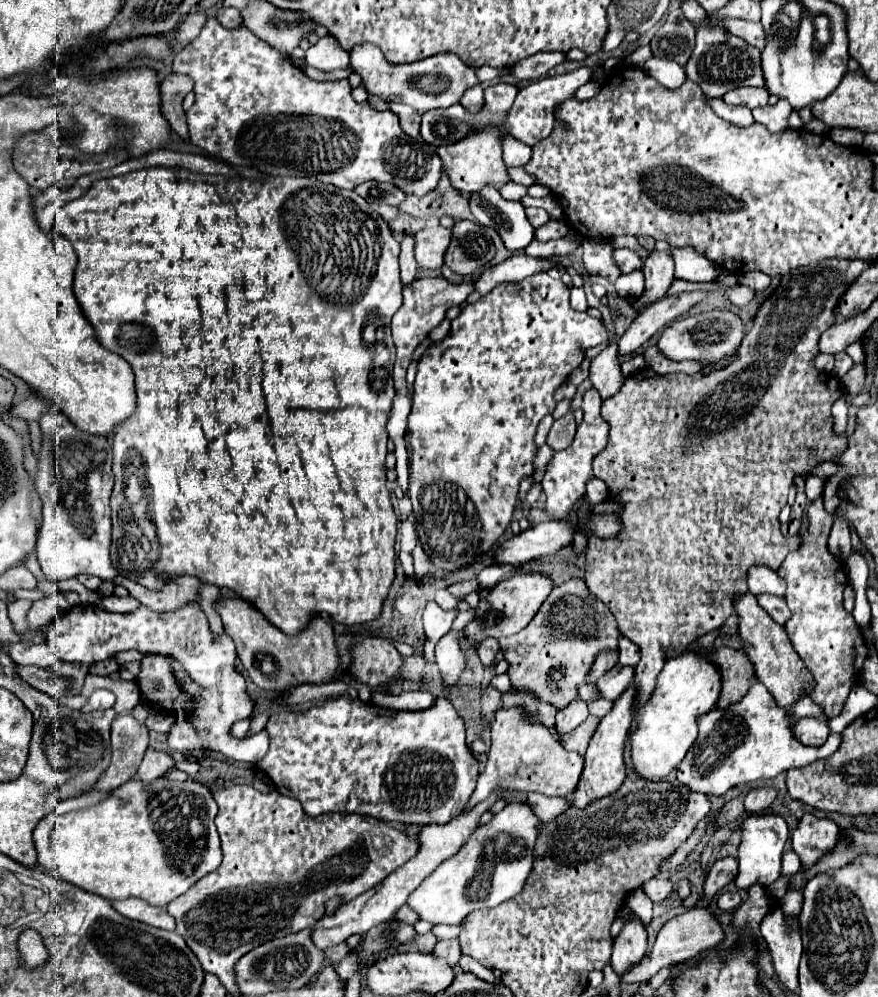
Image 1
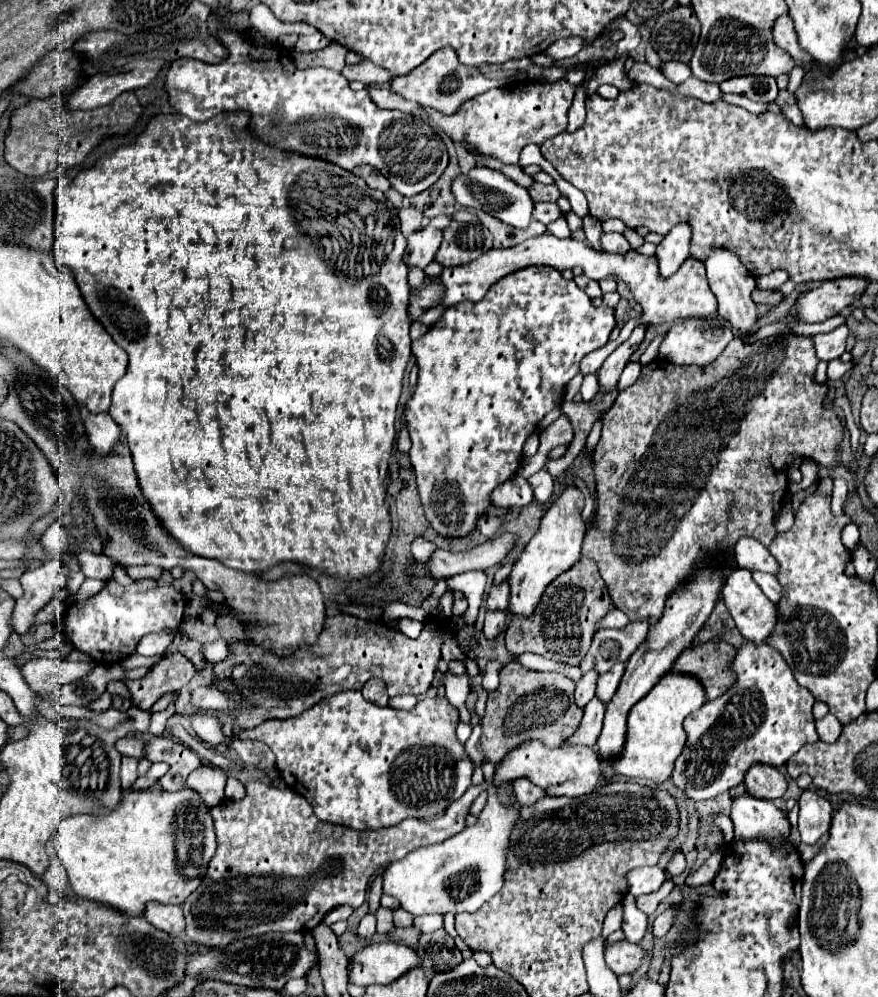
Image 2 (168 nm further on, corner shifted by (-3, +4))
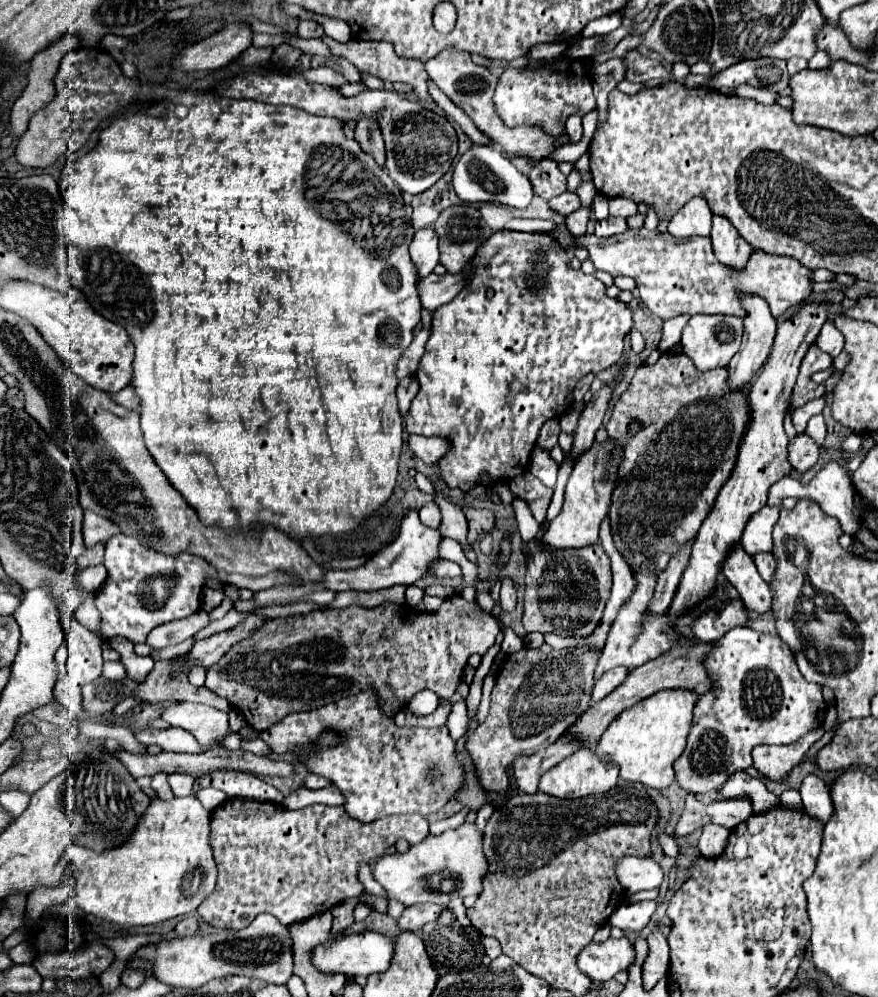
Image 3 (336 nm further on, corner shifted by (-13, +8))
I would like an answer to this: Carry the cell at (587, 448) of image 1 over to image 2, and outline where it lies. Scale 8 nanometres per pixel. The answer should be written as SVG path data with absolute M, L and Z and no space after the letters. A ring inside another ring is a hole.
M584 375L584 383L582 383L580 388L582 399L584 399L584 401L590 401L590 399L594 399L594 395L596 395L596 389L598 389L596 375Z

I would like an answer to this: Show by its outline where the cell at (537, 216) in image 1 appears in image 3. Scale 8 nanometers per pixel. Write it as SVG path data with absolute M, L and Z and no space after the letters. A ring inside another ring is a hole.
M566 191L566 193L550 199L548 205L550 205L552 211L556 211L556 213L560 213L560 215L570 215L572 211L576 211L576 209L580 207L580 199L578 199L576 193L568 193L568 191Z

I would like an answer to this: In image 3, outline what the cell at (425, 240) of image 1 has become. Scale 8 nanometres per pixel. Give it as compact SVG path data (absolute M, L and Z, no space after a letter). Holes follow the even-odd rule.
M432 227L416 231L412 243L410 243L410 257L412 263L416 265L420 277L426 277L432 273L432 269L440 261L440 251L438 251L438 235Z

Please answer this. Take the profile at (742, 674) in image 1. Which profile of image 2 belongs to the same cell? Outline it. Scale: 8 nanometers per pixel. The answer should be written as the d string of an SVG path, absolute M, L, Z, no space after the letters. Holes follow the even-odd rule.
M706 641L690 647L676 659L672 671L696 675L700 679L706 699L716 699L722 691L734 685L734 673L728 669L728 663L736 655L736 647L724 641Z

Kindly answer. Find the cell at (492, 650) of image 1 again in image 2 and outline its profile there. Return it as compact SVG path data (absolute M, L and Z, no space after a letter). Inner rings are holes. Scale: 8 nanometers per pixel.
M486 611L484 621L484 635L488 639L496 639L506 625L506 611Z

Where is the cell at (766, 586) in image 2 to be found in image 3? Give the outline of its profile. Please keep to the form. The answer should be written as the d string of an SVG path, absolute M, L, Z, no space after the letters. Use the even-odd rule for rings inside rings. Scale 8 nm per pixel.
M758 553L758 555L754 555L754 563L756 563L758 573L762 575L762 579L766 583L772 583L774 573L776 573L776 561L774 561L772 553Z

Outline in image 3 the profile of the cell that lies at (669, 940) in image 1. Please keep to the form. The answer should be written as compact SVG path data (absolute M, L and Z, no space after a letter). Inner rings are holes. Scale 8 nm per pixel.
M628 937L608 939L604 943L590 943L582 955L578 955L578 967L594 981L608 981L618 971L626 971L634 963L634 945Z

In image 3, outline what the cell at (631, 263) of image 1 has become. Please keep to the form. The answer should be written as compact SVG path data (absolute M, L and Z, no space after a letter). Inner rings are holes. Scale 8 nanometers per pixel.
M608 217L600 223L596 223L596 235L598 237L612 237L612 235L622 235L628 231L628 223L622 217Z

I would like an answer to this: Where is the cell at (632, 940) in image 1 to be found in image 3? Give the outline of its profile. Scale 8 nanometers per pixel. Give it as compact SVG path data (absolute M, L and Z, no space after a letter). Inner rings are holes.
M642 901L642 903L634 903L628 907L620 907L612 917L610 917L610 925L618 927L622 931L642 931L652 913L656 909L656 901Z

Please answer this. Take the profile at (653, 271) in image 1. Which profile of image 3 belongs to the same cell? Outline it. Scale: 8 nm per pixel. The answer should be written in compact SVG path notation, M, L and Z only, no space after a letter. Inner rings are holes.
M690 199L674 219L668 223L668 231L676 239L688 239L688 237L708 237L710 225L712 225L712 213L708 211L704 199Z

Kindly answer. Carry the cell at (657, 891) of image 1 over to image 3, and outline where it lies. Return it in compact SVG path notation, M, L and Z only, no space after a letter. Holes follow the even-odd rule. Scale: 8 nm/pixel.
M626 857L618 861L618 879L628 893L658 889L664 881L664 869L650 857Z

